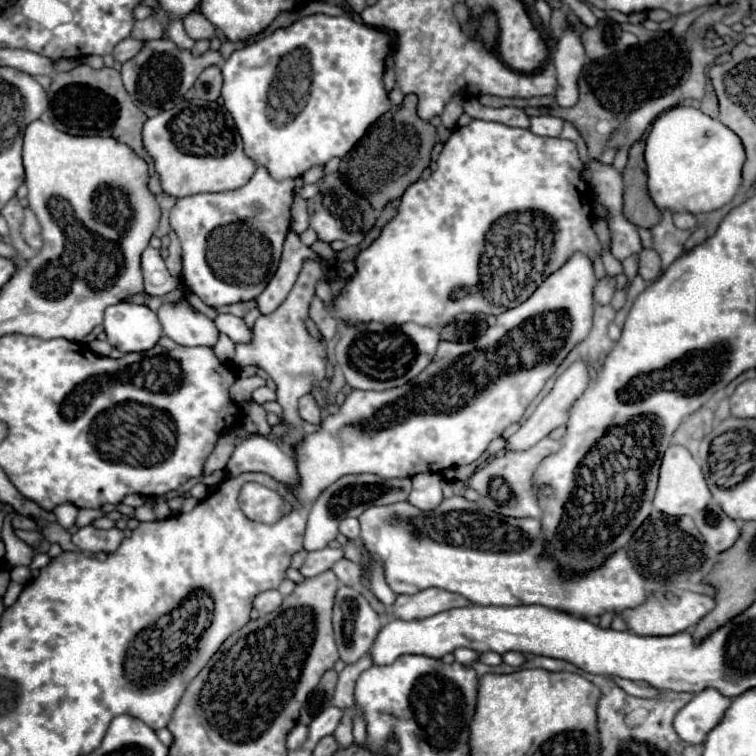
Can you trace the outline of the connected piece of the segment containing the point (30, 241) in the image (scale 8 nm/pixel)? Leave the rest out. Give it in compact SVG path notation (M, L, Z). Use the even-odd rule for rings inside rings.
M26 208L24 210L24 220L22 220L22 238L26 240L28 246L40 248L40 226L36 226L34 214Z

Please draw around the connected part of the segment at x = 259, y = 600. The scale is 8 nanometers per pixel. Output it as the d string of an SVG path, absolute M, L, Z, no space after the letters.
M266 590L266 592L262 592L262 594L256 596L254 608L256 608L260 614L268 614L268 612L276 610L282 600L284 600L284 596L282 596L278 590Z

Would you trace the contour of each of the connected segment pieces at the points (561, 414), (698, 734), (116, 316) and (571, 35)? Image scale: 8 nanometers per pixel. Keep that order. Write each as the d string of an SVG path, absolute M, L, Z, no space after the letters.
M580 360L580 362L574 362L564 374L560 374L556 378L556 384L554 388L550 390L550 394L538 404L538 408L534 410L534 414L522 424L522 428L508 438L508 446L506 450L526 450L528 446L534 446L536 442L540 442L544 436L548 436L554 428L558 426L564 426L564 422L568 420L568 406L572 406L572 402L586 390L590 382L590 376L588 376L588 370L586 370L586 362Z
M702 690L676 714L676 734L686 744L702 744L708 730L720 722L720 714L724 714L724 706L728 706L728 702L730 700L718 690Z
M120 302L108 306L102 326L108 342L124 354L150 350L162 336L156 312L144 304Z
M566 28L556 44L552 64L556 70L556 102L560 106L574 106L578 102L578 76L586 54L580 42L580 30Z

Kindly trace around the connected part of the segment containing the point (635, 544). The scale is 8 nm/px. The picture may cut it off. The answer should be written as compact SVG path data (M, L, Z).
M654 512L646 518L646 522L636 530L632 536L632 542L626 546L628 558L634 560L640 568L640 574L658 584L670 584L670 582L684 582L688 580L704 562L704 540L700 532L696 530L692 518L672 518L660 512Z

